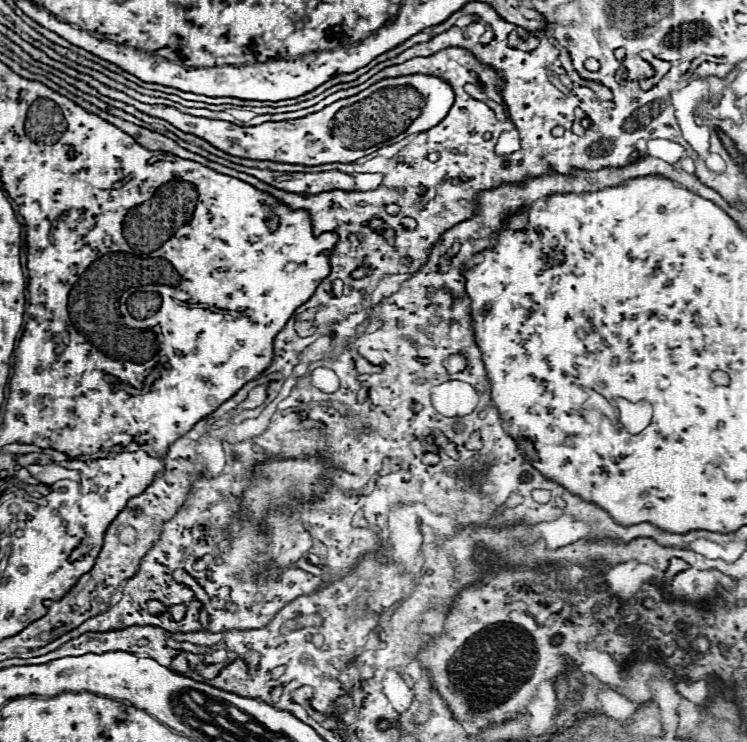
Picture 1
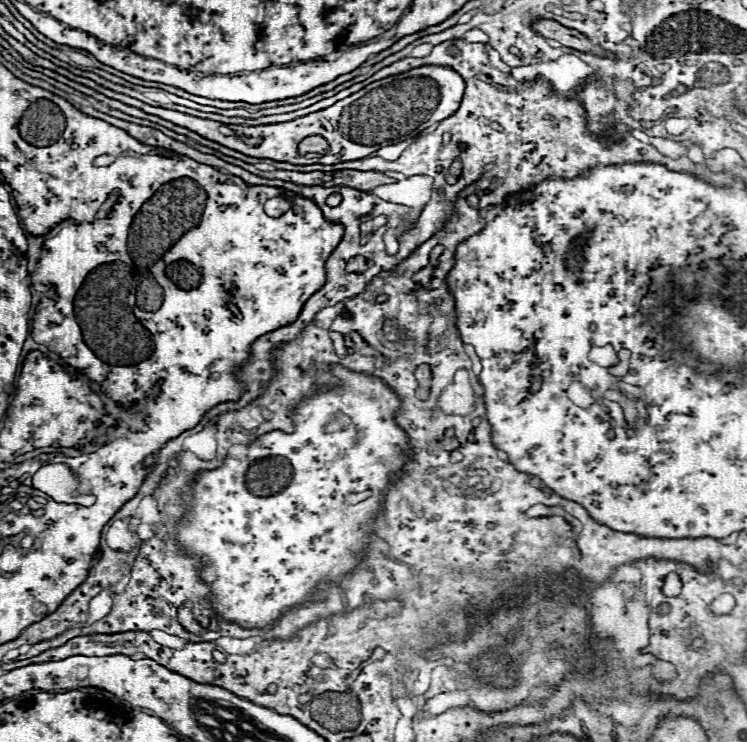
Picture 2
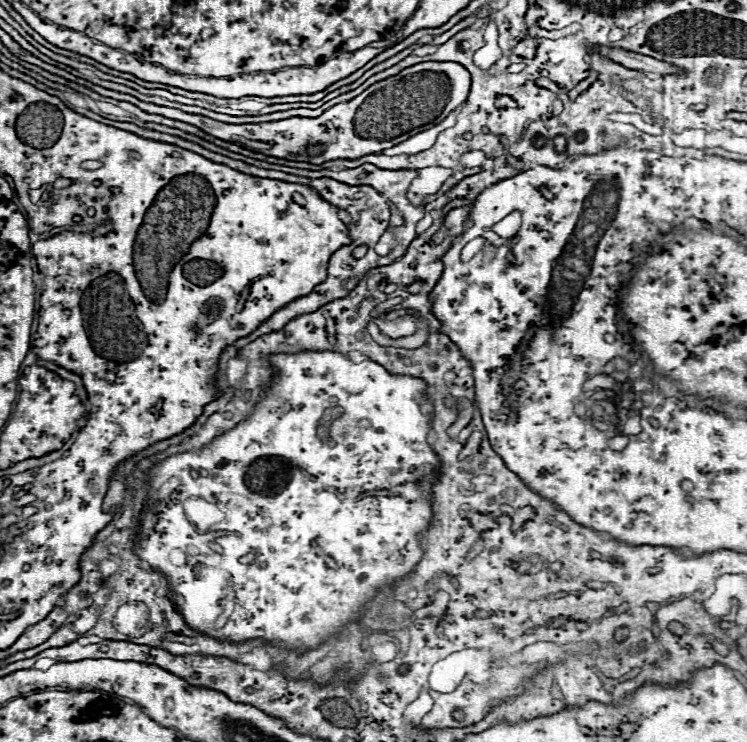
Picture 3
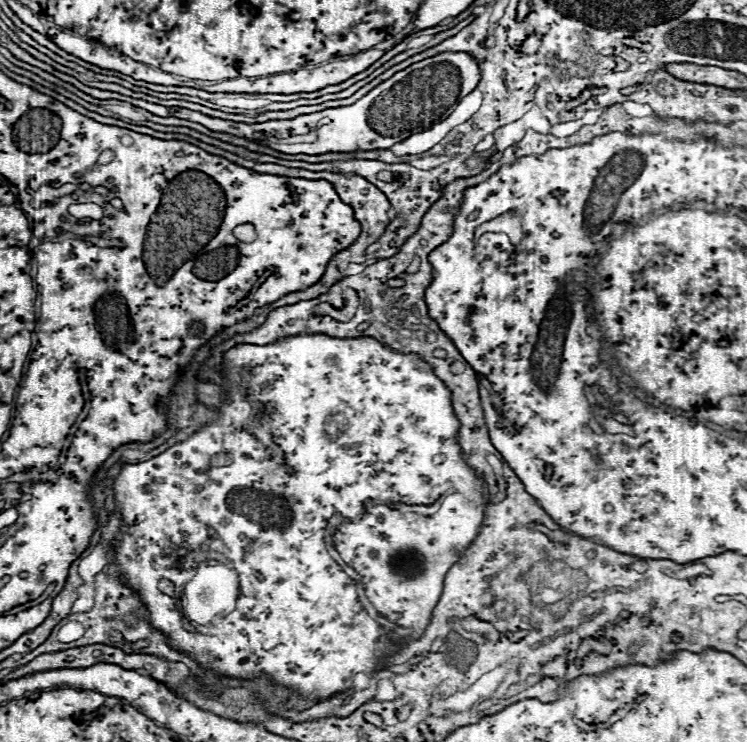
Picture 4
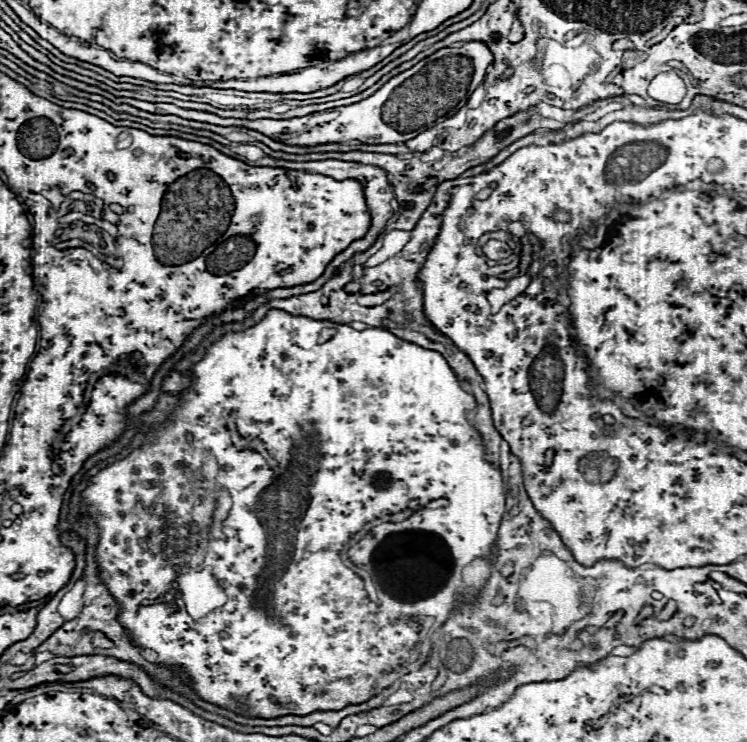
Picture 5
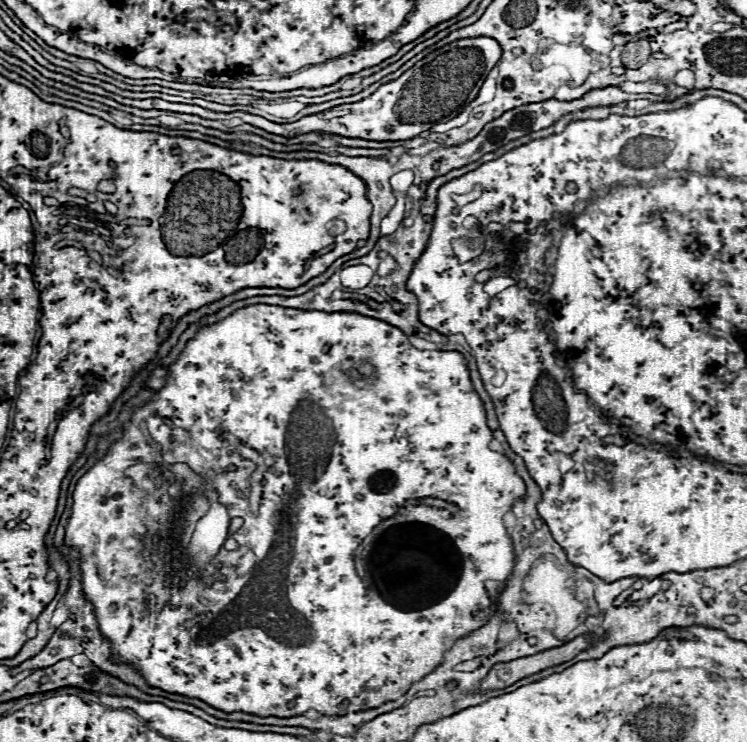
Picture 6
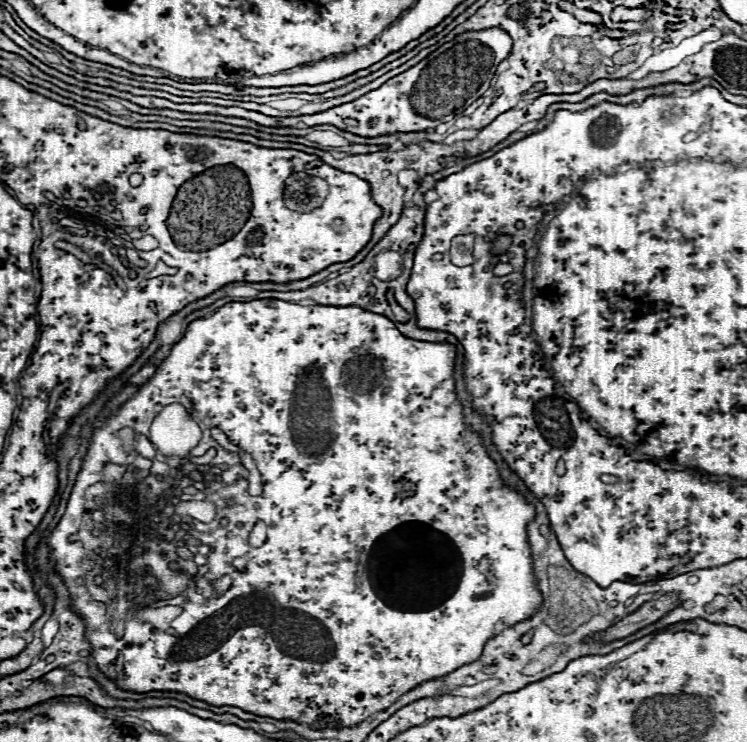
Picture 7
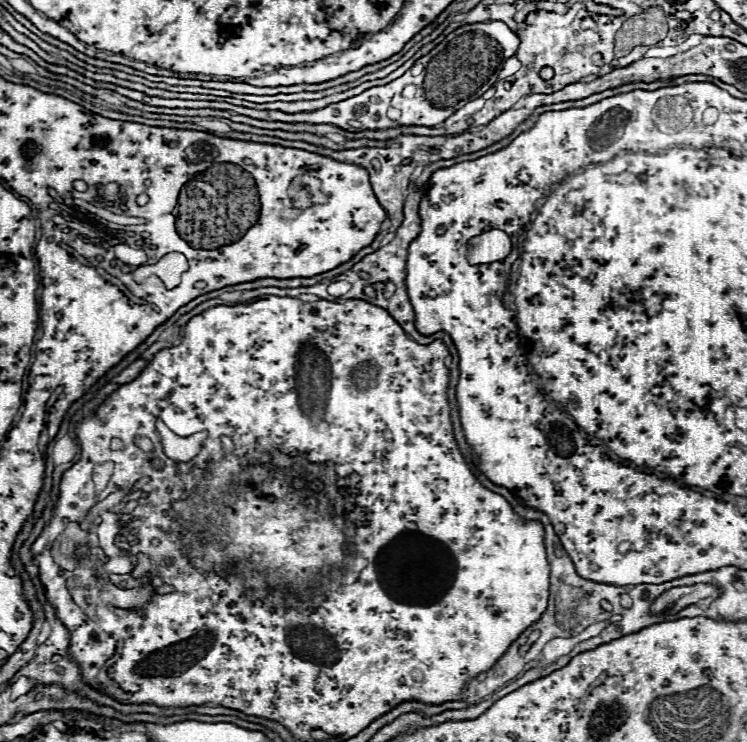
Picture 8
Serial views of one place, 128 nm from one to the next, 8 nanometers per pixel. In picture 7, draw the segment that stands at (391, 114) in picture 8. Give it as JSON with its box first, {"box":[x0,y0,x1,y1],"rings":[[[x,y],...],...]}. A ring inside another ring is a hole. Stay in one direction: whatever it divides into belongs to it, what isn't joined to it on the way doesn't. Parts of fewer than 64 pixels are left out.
{"box":[238,28,512,136],"rings":[[[488,28],[488,30],[470,30],[458,34],[450,42],[442,44],[436,52],[426,56],[416,66],[422,66],[422,74],[418,74],[418,82],[406,82],[406,78],[390,78],[380,88],[334,108],[328,108],[318,114],[310,116],[296,116],[296,118],[274,118],[260,112],[238,108],[238,118],[248,118],[262,126],[296,126],[296,122],[304,122],[306,126],[320,126],[332,124],[340,130],[358,134],[358,136],[378,136],[378,134],[392,134],[392,132],[424,132],[436,128],[438,124],[448,122],[455,117],[458,108],[464,108],[464,102],[478,92],[484,80],[488,80],[490,72],[498,68],[498,64],[510,54],[512,38],[502,28]]]}

